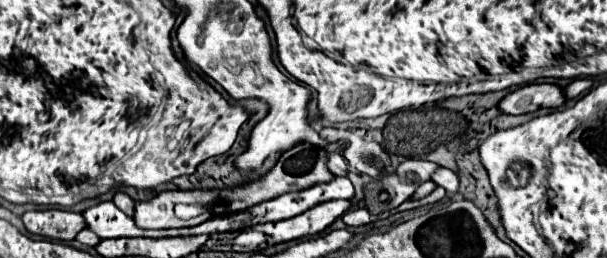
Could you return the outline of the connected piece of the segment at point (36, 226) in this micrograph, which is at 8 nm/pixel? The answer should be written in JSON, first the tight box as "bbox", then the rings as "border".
{"bbox":[22,208,86,240],"border":[[[58,208],[44,212],[26,212],[22,220],[30,234],[50,240],[74,240],[76,234],[86,228],[86,220],[82,220],[80,214]]]}

